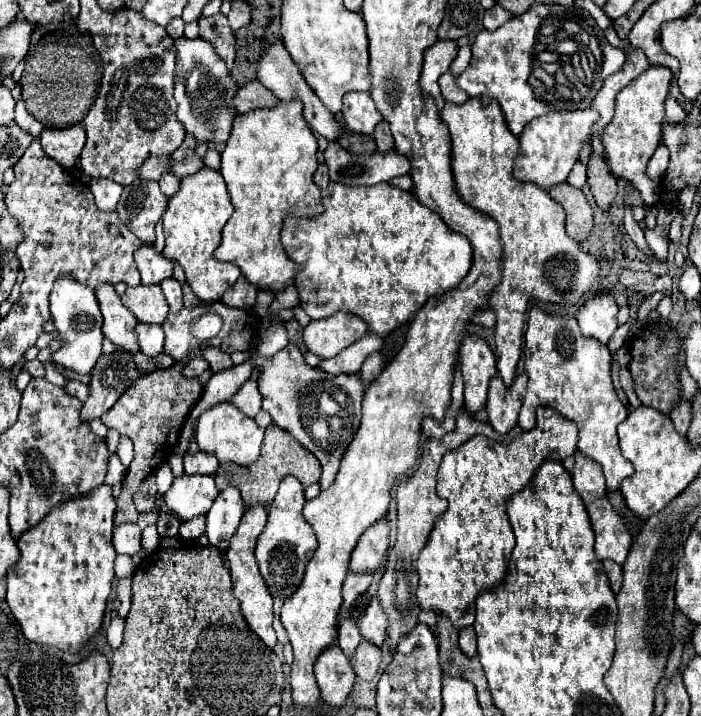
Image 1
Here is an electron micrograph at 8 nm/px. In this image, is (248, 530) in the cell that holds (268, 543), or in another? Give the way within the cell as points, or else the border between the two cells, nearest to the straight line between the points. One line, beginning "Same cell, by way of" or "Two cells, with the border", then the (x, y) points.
Two cells, with the border (267, 508), (267, 522), (263, 532), (259, 535), (255, 557), (259, 571), (273, 598)

